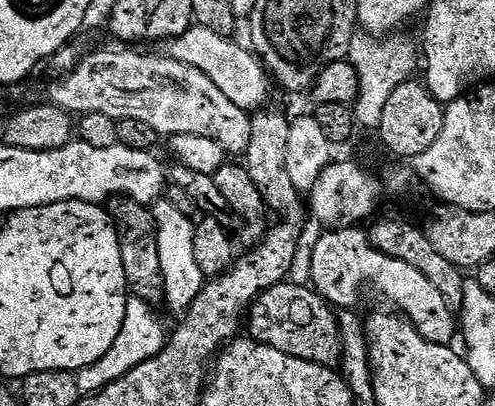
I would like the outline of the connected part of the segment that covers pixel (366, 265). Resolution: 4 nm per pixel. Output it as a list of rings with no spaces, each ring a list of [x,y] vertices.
[[[361,227],[336,228],[323,231],[323,236],[310,252],[310,276],[312,287],[327,304],[335,309],[354,310],[362,296],[362,284],[375,288],[390,305],[412,322],[412,326],[428,342],[437,344],[455,343],[460,332],[460,320],[455,309],[444,302],[444,294],[420,274],[420,270],[400,262],[374,248],[369,235]]]

